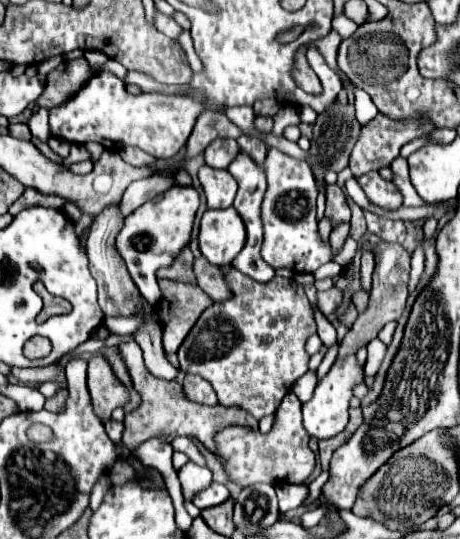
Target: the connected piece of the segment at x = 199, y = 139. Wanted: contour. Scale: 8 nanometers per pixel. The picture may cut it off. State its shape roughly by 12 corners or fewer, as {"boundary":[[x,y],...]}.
{"boundary":[[206,109],[186,143],[188,157],[214,139],[238,139],[242,129],[226,115]]}

